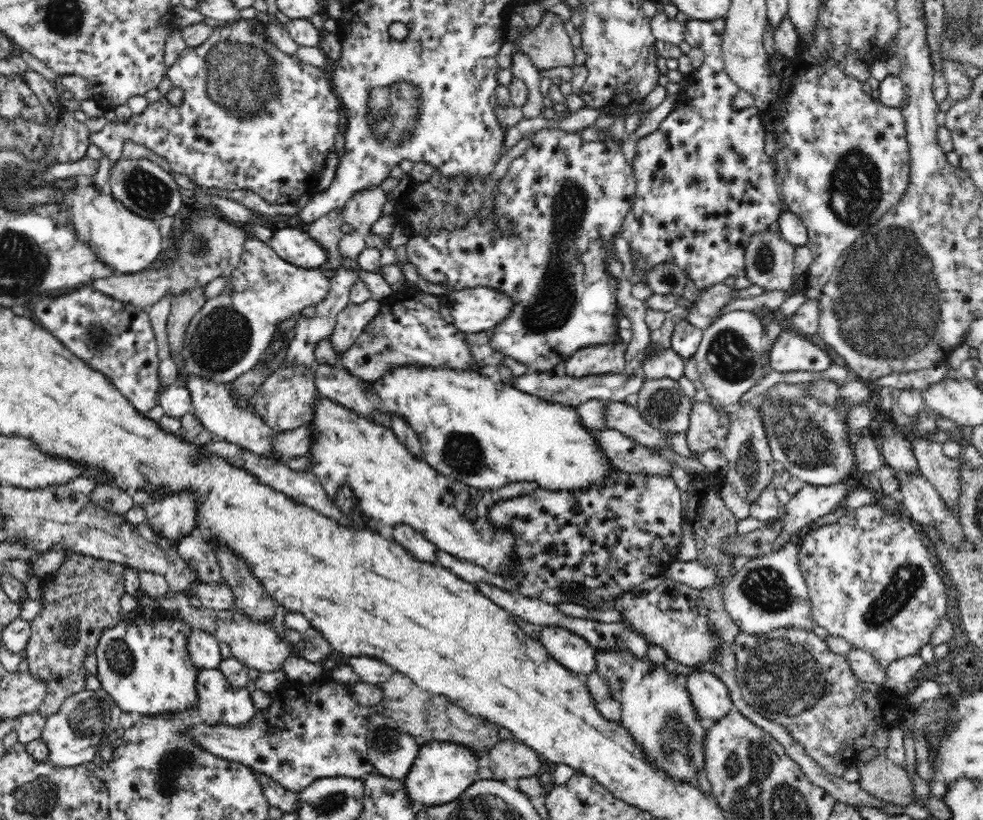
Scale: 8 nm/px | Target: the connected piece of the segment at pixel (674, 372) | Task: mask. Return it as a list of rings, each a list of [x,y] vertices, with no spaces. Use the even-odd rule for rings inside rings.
[[[656,335],[650,336],[650,342],[646,345],[643,354],[641,370],[643,380],[660,380],[660,378],[671,378],[678,380],[682,376],[682,370],[686,360],[676,354],[671,347],[660,347],[654,349]]]

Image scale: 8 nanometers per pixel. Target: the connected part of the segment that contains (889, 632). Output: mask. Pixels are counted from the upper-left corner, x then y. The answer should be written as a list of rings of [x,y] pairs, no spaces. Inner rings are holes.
[[[870,504],[861,506],[839,517],[834,524],[828,524],[828,526],[822,526],[822,528],[814,530],[814,532],[804,538],[804,542],[802,540],[798,541],[800,548],[798,560],[800,561],[800,569],[802,569],[804,577],[806,577],[806,583],[808,583],[809,599],[810,603],[812,603],[812,619],[816,621],[818,626],[826,628],[830,635],[841,636],[848,640],[852,648],[868,651],[886,668],[896,658],[910,656],[910,654],[916,655],[916,651],[928,642],[931,630],[934,630],[935,626],[938,626],[945,620],[946,604],[948,604],[944,582],[940,575],[938,575],[932,560],[930,560],[930,556],[923,544],[924,540],[910,523],[909,516],[889,513],[880,504]]]

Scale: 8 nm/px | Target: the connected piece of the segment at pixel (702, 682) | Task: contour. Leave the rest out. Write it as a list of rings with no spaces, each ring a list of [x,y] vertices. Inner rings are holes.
[[[692,671],[685,677],[685,689],[697,718],[715,723],[733,708],[726,685],[710,672]]]

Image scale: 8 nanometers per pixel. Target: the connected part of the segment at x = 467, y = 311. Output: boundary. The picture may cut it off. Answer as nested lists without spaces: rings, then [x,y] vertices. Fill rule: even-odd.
[[[482,286],[455,290],[448,296],[448,302],[454,326],[466,334],[496,328],[510,316],[517,303],[505,292]]]

